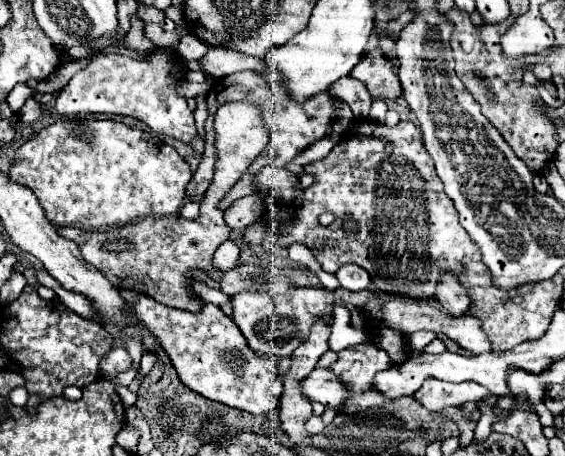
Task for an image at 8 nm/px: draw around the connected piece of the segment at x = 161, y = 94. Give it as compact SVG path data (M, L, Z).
M157 49L147 61L137 61L129 55L89 55L87 67L79 69L59 91L55 109L65 117L75 117L79 113L135 117L145 121L155 133L189 143L197 135L193 111L187 107L187 101L175 93L175 85L183 75L185 69L179 67L171 51Z

